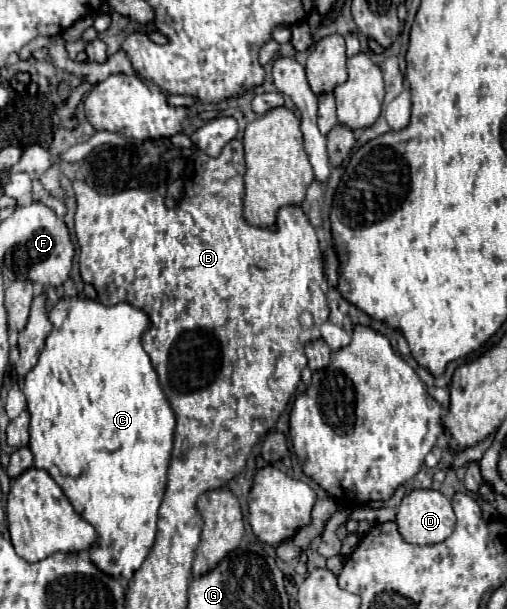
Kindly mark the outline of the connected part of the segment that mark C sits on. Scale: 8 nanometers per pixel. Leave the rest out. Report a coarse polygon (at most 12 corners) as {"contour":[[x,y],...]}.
{"contour":[[63,297],[29,449],[133,577],[175,415],[131,303]]}

